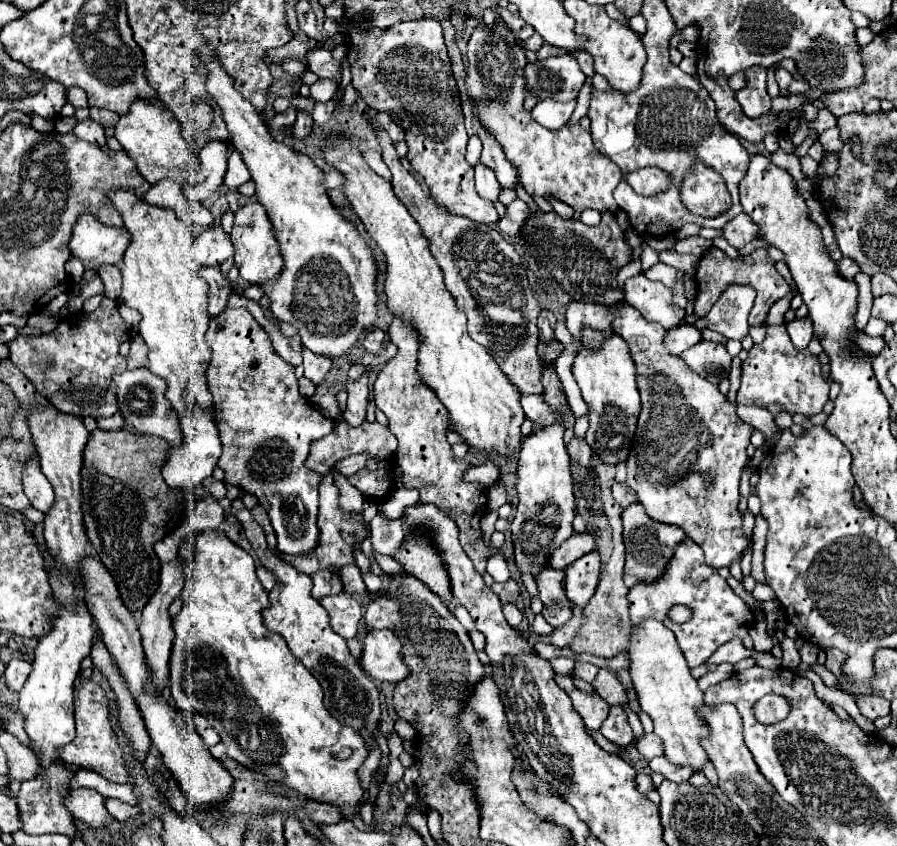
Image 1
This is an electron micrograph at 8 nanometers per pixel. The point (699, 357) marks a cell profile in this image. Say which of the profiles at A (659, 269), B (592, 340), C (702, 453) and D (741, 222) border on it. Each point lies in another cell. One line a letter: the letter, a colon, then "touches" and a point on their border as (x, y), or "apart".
A: apart
B: apart
C: touches (696, 372)
D: apart

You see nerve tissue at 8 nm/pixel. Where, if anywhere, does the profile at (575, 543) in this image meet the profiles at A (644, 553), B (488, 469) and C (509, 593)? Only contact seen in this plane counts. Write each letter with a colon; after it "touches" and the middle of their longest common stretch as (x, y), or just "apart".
A: apart
B: apart
C: apart

